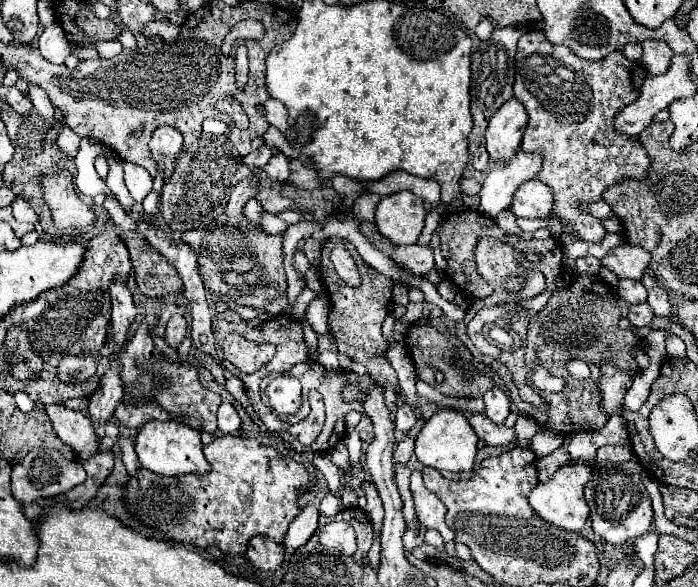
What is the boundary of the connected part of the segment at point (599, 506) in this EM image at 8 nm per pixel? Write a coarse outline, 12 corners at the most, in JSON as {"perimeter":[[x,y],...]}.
{"perimeter":[[637,458],[595,464],[585,484],[593,532],[613,546],[649,532]]}

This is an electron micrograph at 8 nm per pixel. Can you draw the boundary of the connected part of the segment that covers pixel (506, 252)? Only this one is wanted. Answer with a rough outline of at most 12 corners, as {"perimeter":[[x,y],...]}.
{"perimeter":[[483,236],[475,248],[479,272],[495,278],[499,262],[511,262],[513,246]]}

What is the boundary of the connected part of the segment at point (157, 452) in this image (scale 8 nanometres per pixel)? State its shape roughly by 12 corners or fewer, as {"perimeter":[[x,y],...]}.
{"perimeter":[[175,420],[139,428],[141,468],[209,472],[199,432]]}

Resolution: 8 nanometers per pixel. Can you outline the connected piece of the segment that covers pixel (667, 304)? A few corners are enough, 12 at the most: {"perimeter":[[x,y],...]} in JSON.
{"perimeter":[[649,276],[643,286],[655,315],[673,316],[675,306],[669,294]]}

